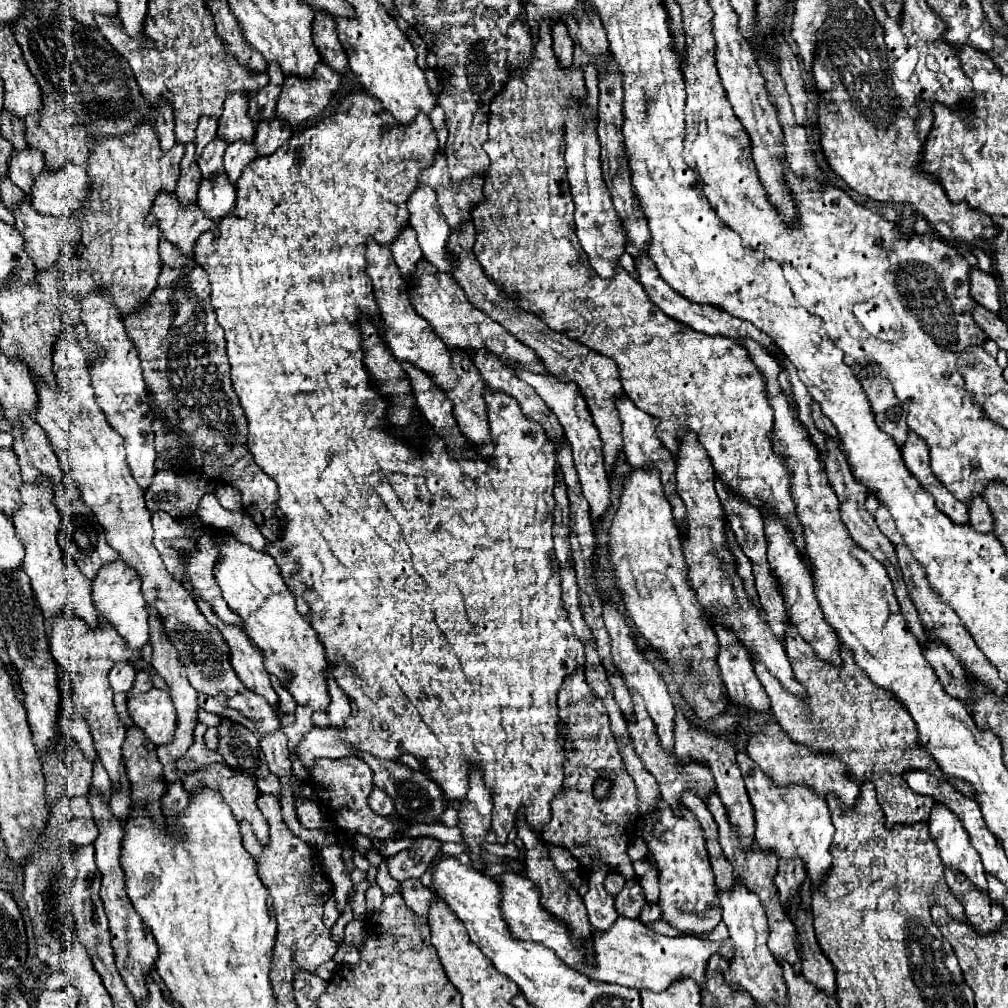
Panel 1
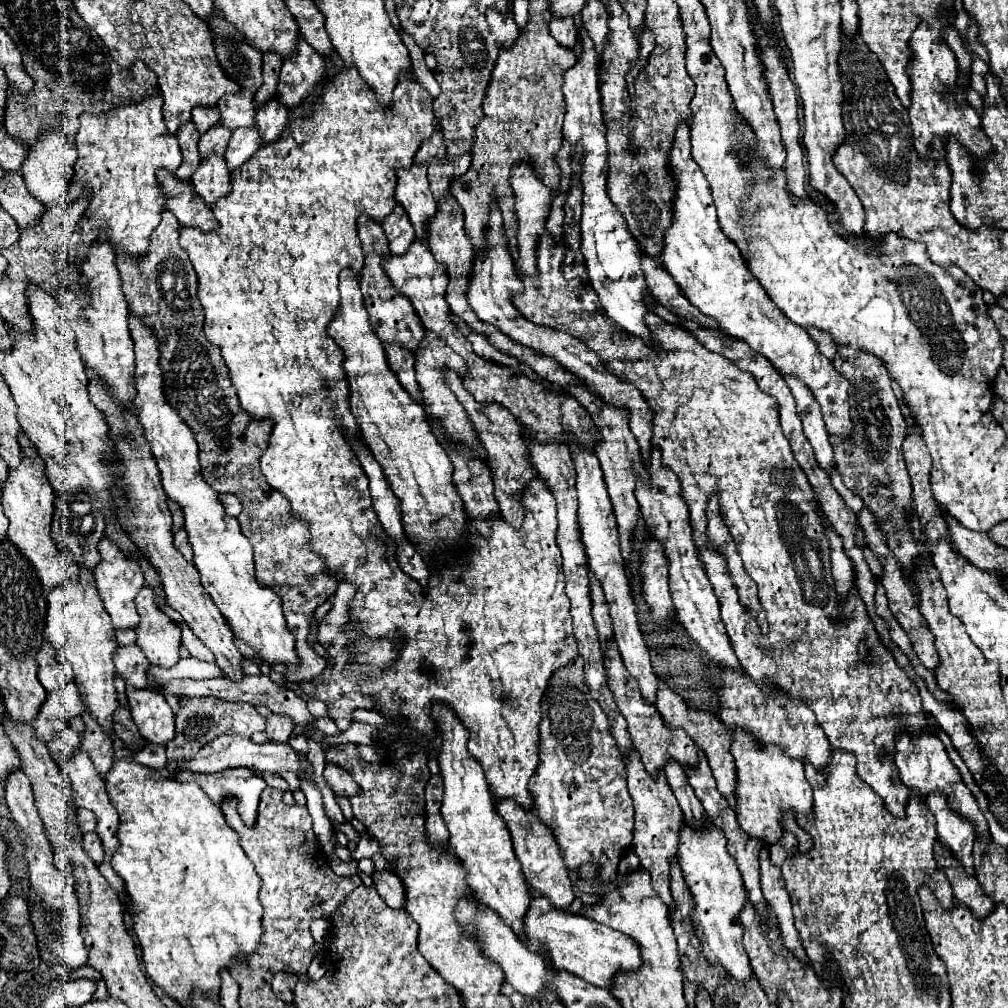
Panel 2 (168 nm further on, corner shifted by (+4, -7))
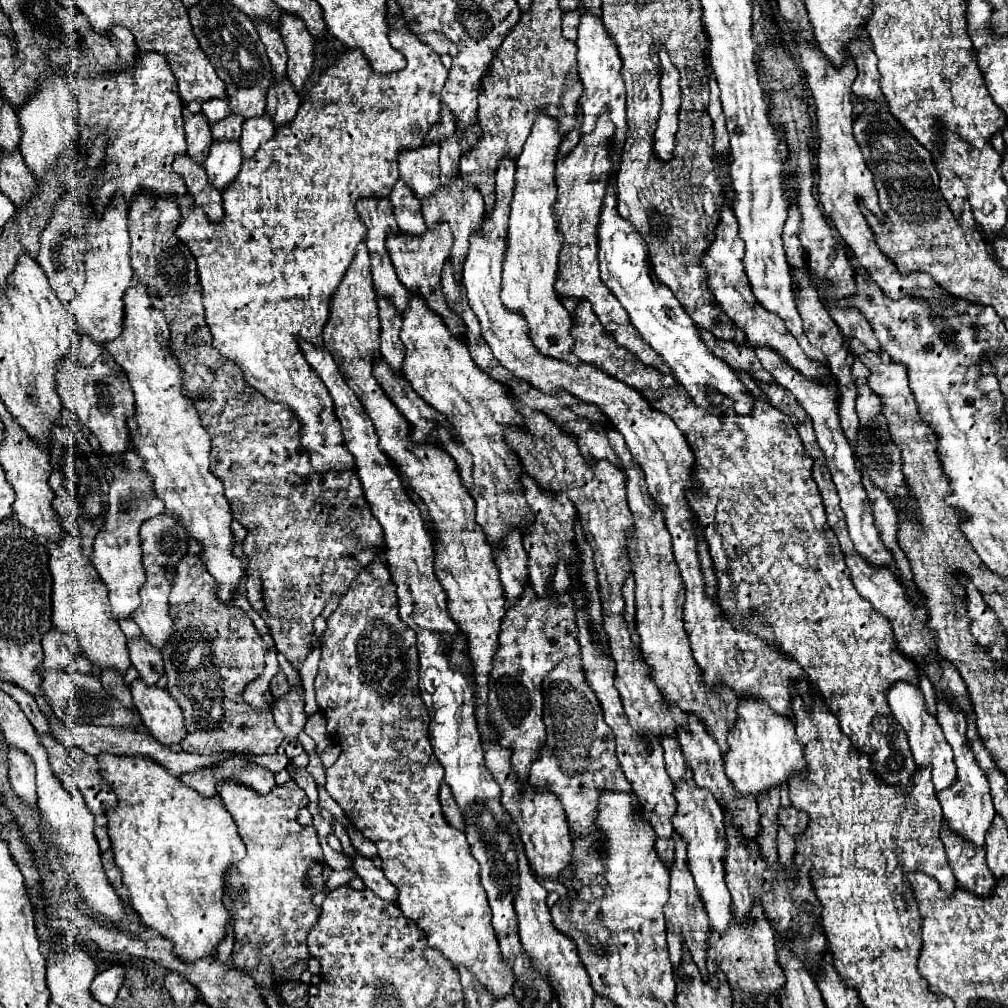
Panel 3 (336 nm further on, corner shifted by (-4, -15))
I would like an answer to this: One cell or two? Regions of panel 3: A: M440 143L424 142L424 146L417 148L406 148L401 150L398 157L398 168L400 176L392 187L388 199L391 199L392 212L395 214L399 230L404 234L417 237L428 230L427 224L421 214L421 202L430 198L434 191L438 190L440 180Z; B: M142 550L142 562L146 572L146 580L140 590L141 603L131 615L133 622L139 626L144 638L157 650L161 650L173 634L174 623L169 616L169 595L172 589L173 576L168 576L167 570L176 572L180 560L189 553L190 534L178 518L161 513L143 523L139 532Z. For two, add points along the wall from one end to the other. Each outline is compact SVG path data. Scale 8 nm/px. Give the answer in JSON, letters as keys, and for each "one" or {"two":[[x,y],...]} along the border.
{"A":{"two":[[399,178],[411,189],[411,192],[420,202]]},"B":"one"}

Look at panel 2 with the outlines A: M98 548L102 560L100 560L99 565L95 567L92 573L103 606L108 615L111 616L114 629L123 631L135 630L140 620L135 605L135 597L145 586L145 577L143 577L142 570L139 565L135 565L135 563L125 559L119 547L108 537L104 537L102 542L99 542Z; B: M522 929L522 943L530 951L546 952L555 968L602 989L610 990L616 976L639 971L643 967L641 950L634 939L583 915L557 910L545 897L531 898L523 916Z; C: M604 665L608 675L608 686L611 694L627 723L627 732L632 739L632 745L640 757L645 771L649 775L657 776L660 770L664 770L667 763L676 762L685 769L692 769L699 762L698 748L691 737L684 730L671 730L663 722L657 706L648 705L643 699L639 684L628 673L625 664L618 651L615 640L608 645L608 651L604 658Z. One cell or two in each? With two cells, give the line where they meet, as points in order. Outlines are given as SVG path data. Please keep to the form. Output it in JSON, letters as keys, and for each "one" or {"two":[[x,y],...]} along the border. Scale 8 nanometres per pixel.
{"A":"one","B":"one","C":"one"}

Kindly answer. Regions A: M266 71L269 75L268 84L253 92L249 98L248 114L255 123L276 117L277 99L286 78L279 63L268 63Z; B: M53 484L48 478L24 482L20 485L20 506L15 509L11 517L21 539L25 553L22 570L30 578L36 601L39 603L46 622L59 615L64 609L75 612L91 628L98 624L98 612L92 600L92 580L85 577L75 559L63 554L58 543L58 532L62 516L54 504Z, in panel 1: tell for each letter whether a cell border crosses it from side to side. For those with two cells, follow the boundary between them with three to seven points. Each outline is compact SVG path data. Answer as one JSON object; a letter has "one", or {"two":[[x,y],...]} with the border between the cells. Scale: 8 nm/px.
{"A":"one","B":"one"}

